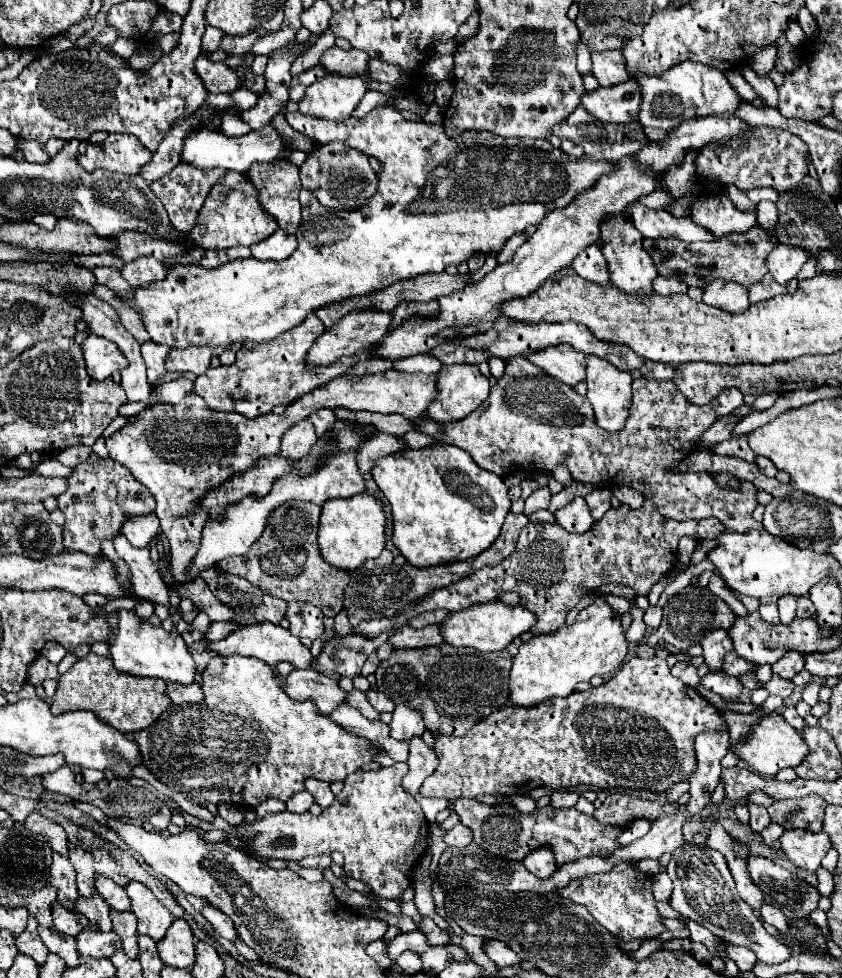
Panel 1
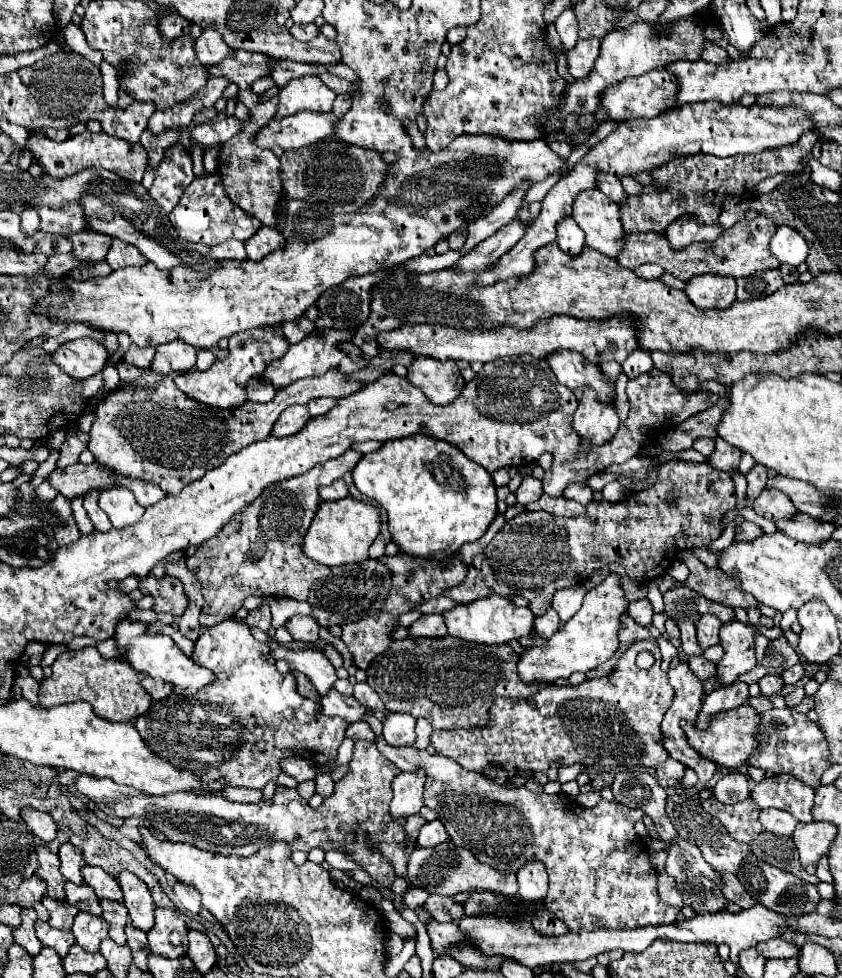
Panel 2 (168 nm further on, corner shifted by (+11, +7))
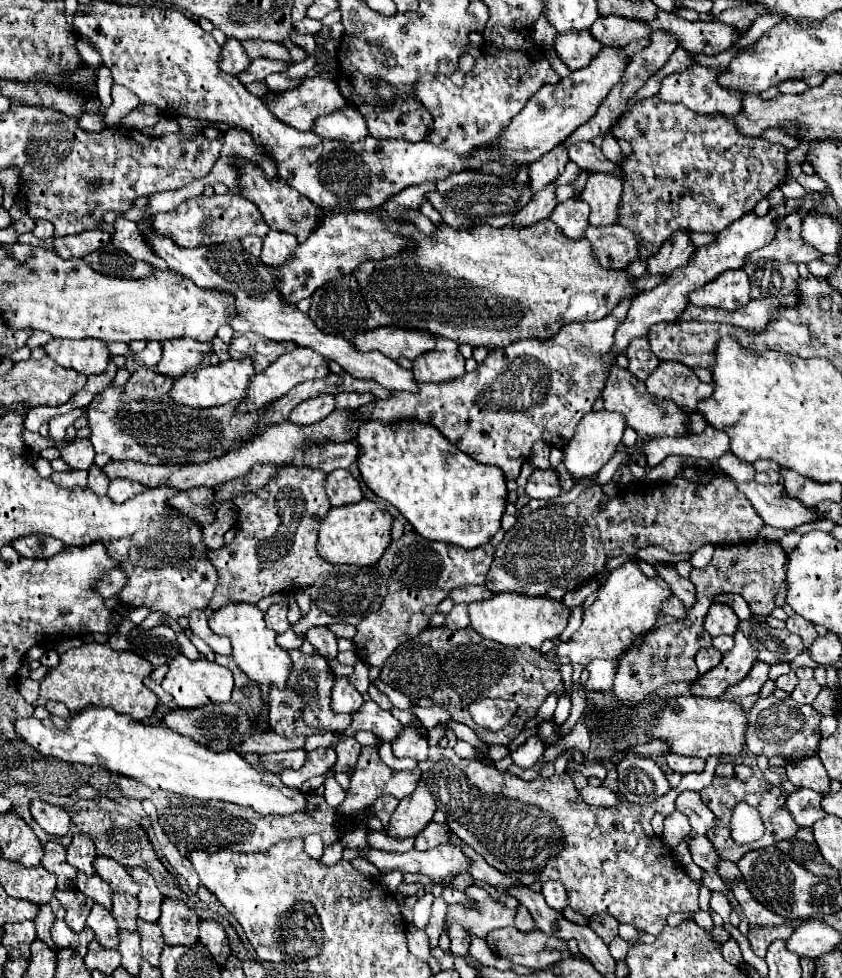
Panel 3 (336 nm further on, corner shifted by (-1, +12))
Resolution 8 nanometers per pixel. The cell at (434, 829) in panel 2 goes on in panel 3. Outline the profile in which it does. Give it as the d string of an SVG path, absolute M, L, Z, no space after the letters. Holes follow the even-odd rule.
M430 822L416 838L416 844L414 848L416 850L428 850L428 848L434 848L434 846L440 846L440 844L446 844L450 842L450 828L448 824L440 824L440 822Z

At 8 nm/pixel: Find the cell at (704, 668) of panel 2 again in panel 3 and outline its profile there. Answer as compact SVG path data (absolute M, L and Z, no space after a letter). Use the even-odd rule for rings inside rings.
M704 648L696 654L696 666L698 666L700 674L706 674L714 666L718 666L720 662L722 662L722 654L716 648Z

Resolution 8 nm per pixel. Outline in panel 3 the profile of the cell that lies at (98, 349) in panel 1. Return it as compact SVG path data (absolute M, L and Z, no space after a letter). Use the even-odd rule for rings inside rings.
M54 338L46 346L48 356L64 368L80 374L102 374L110 362L108 346L102 340L60 340Z

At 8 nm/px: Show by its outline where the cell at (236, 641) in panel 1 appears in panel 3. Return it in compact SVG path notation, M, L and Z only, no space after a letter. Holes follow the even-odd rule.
M336 676L334 688L332 688L332 710L352 714L360 708L362 702L364 702L362 694L350 684L348 676Z

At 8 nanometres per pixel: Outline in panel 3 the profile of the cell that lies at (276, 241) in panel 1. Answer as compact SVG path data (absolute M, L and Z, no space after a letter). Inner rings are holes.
M270 230L264 238L260 260L268 266L280 268L290 258L290 254L296 250L296 246L298 246L298 240L292 234Z

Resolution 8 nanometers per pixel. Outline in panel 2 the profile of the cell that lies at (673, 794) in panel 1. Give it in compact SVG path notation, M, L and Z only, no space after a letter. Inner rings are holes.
M668 759L668 761L664 761L662 765L656 767L656 777L658 779L676 779L676 781L680 781L680 777L684 777L684 769L686 769L684 763L680 763L676 759Z

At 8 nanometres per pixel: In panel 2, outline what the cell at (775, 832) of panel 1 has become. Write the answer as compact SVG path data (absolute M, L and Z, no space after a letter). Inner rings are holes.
M764 809L760 813L760 823L764 825L766 831L770 831L774 835L790 837L794 833L794 827L798 821L784 809Z

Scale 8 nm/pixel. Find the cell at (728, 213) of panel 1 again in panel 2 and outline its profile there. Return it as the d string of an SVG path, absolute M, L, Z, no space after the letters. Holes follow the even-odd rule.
M680 217L664 231L666 241L672 249L686 249L692 243L708 243L714 241L722 233L720 223L716 225L698 225L694 217Z

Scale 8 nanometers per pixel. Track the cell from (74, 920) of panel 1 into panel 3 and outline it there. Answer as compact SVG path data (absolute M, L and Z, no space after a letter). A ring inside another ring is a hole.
M56 890L54 896L58 898L58 902L66 908L66 918L64 922L74 930L74 932L82 932L84 926L86 926L86 918L88 918L88 912L92 908L92 900L88 900L88 896L84 896L82 892L78 890L72 890L72 892L62 892L62 890Z

